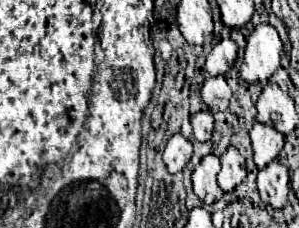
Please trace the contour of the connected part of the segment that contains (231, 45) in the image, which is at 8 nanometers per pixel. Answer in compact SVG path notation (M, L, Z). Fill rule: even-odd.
M224 36L210 54L206 56L206 70L210 76L220 76L230 70L230 66L236 60L236 42L230 36Z

